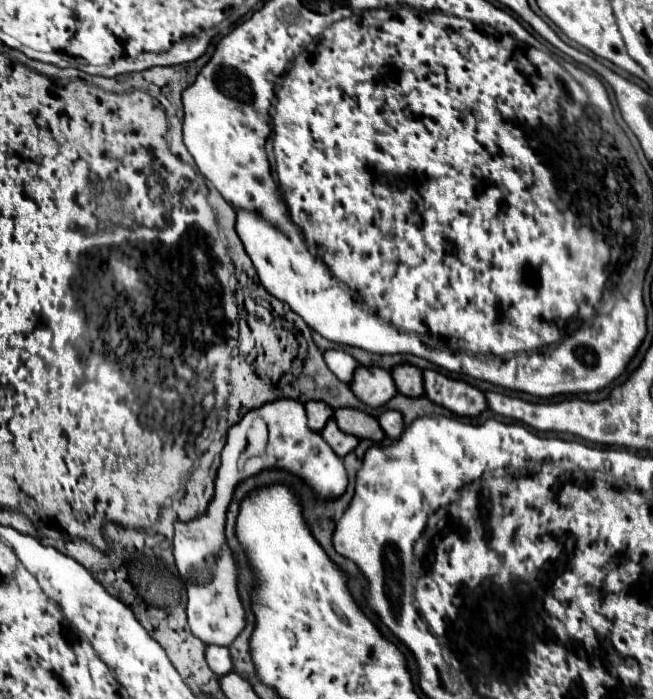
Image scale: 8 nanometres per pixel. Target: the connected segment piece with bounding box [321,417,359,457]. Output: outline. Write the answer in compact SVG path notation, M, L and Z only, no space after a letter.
M331 417L331 419L327 421L327 425L323 427L321 435L323 435L323 439L331 445L331 449L333 449L339 457L345 457L345 455L347 455L349 451L353 451L353 449L357 447L357 443L359 443L357 437L345 435L345 431L341 431L341 429L337 427L337 423L335 423L333 417Z

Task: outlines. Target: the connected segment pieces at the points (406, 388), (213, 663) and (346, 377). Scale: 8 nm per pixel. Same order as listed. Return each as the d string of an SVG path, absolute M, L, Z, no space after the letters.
M395 365L391 369L395 387L399 393L407 397L419 397L423 395L423 379L421 379L421 369L413 365Z
M207 645L205 647L205 659L207 659L207 665L209 669L215 673L215 675L225 675L233 669L231 665L231 657L229 657L229 649L227 647L219 647L219 645Z
M329 349L329 351L323 353L323 357L325 357L327 367L329 367L343 383L349 383L349 381L351 381L353 371L355 371L355 367L357 367L359 363L357 363L349 353L345 353L345 351L341 351L341 349Z

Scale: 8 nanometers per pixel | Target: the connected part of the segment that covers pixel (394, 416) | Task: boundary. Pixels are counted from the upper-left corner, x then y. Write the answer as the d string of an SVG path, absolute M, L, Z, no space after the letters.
M385 411L379 417L379 425L389 439L399 439L403 433L403 415L399 411Z

